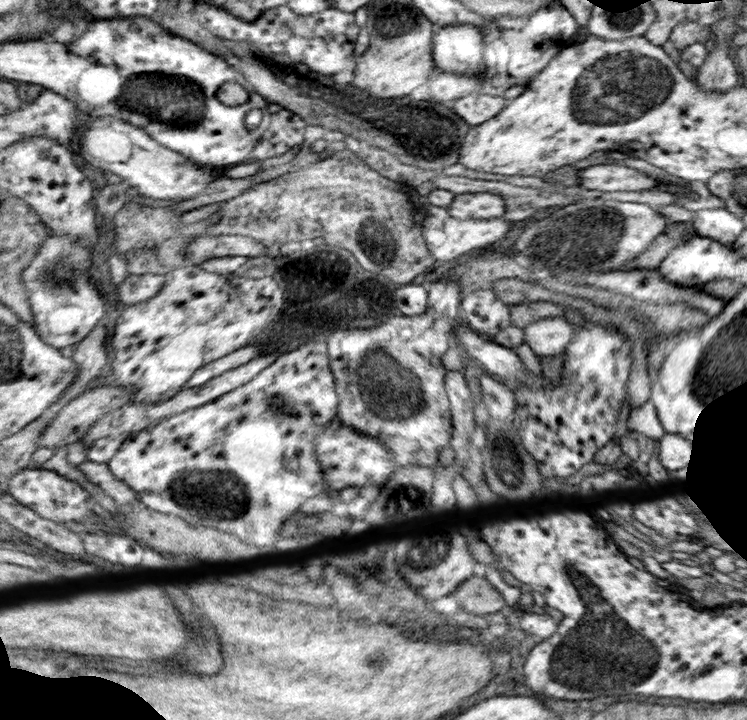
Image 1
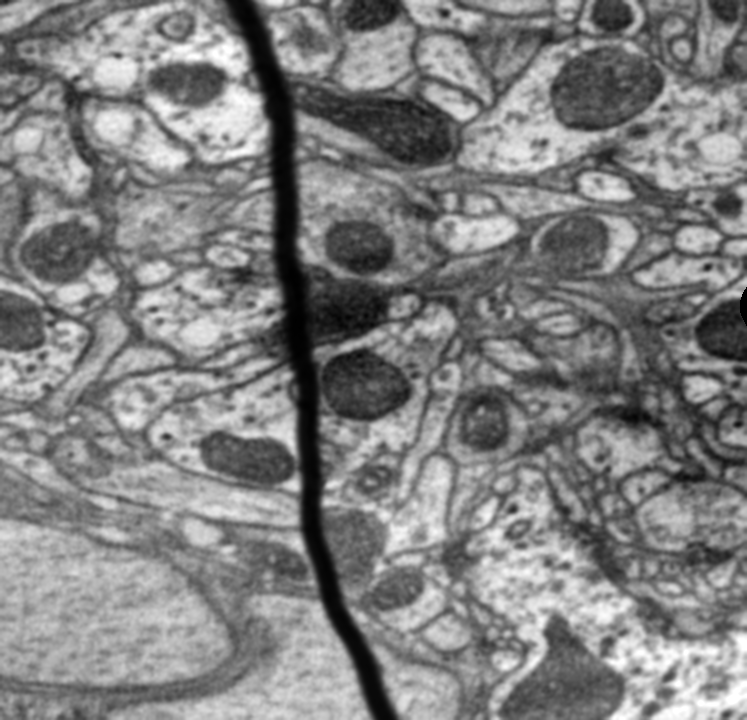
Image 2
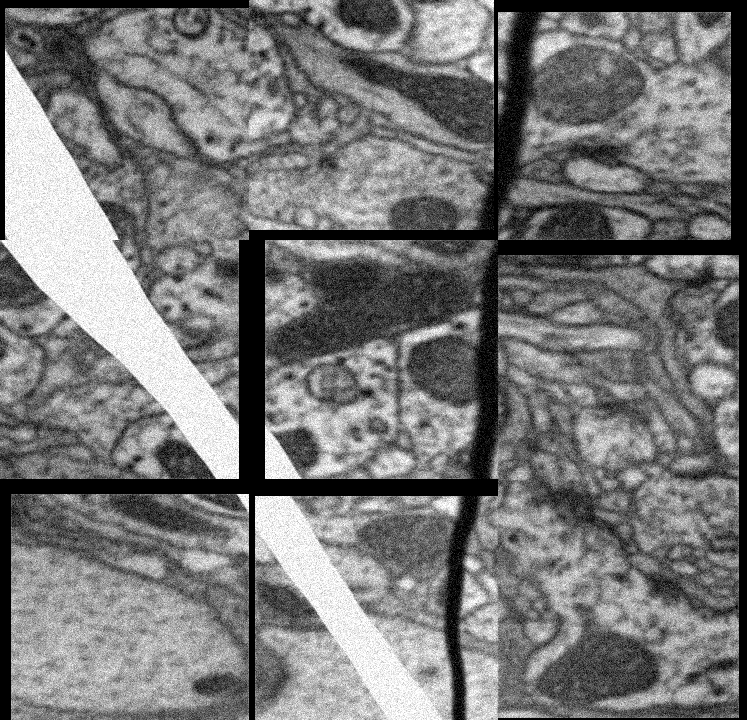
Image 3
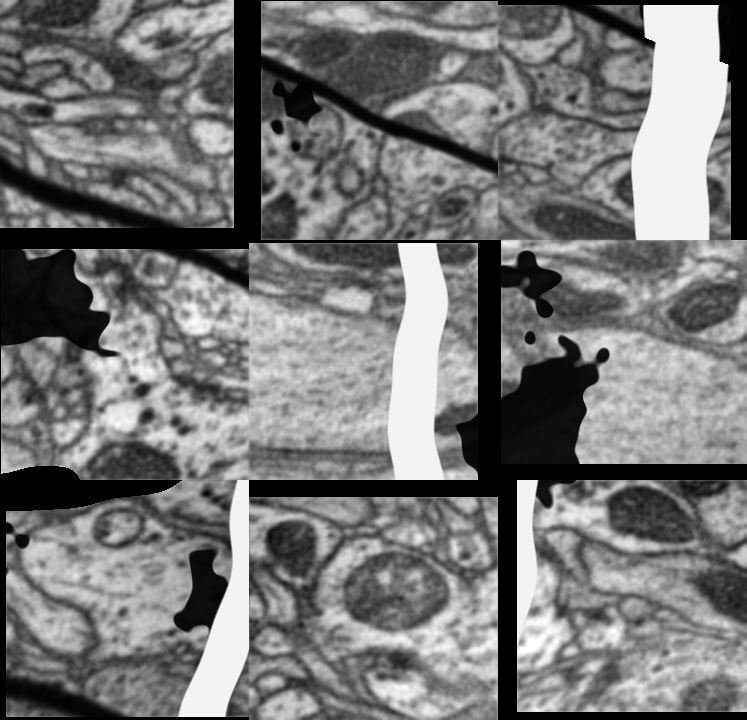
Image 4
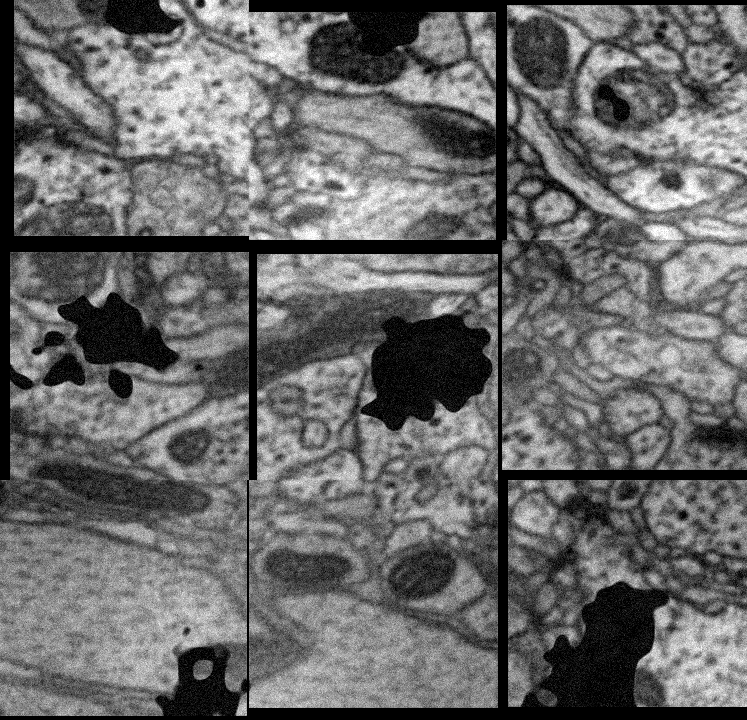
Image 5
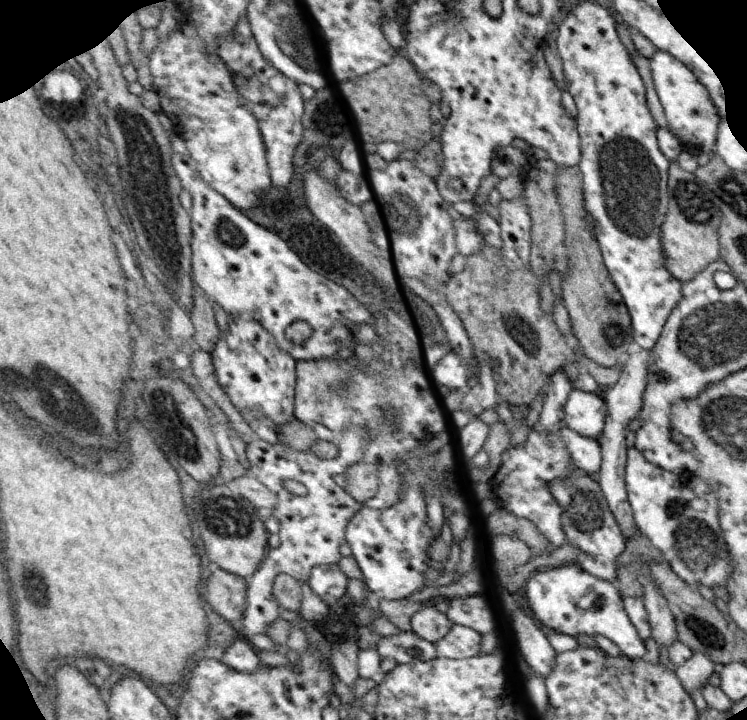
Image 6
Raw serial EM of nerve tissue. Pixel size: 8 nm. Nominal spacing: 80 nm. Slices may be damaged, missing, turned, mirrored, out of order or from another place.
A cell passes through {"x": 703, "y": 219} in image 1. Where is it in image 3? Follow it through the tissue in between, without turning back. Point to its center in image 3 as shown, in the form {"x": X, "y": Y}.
{"x": 707, "y": 228}

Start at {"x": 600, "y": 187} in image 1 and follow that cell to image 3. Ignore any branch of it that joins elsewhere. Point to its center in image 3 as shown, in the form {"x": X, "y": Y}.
{"x": 588, "y": 174}

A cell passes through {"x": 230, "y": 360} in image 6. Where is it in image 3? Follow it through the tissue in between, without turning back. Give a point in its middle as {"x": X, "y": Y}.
{"x": 395, "y": 462}

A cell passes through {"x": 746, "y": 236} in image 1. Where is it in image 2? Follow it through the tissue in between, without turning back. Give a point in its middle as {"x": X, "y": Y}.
{"x": 741, "y": 248}

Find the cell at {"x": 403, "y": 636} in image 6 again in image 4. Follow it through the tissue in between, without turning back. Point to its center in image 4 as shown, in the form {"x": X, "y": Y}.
{"x": 155, "y": 268}

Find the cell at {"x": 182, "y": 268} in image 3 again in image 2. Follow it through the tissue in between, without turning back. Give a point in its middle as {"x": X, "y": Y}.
{"x": 151, "y": 272}

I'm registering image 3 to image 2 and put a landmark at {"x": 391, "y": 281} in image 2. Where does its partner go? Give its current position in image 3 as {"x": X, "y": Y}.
{"x": 477, "y": 269}

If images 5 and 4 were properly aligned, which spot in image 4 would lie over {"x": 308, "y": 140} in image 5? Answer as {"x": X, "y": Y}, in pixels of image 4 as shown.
{"x": 614, "y": 601}

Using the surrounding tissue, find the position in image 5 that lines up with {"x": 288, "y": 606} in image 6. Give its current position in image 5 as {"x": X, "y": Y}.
{"x": 542, "y": 565}

